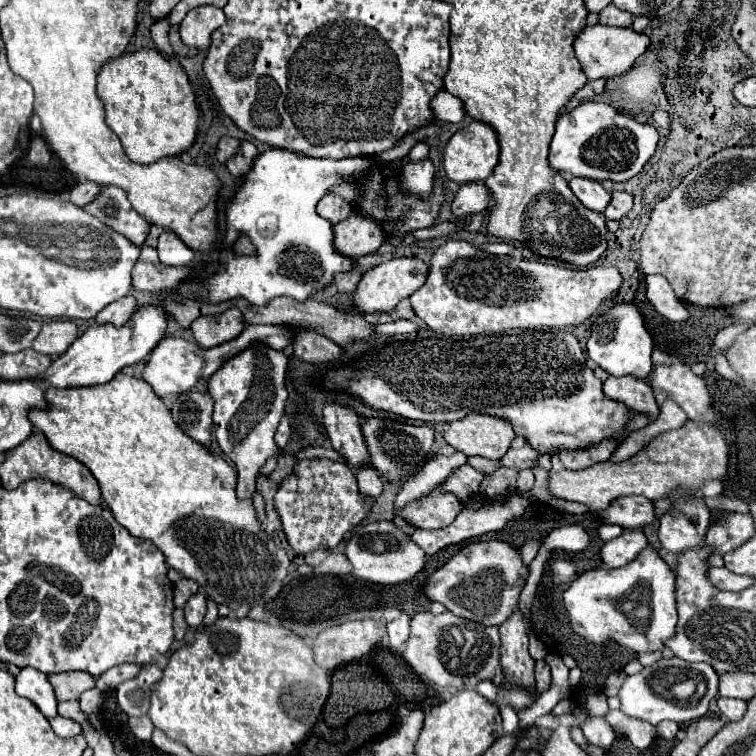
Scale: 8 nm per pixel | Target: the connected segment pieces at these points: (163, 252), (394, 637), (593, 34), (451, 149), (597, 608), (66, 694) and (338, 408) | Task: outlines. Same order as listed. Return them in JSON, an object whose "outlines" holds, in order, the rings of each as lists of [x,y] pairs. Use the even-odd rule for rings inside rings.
{"outlines":[[[[164,231],[158,237],[158,255],[160,261],[164,265],[172,265],[172,267],[182,267],[182,265],[190,265],[194,259],[194,251],[190,247],[186,247],[182,243],[182,239],[178,235],[174,235],[172,231]]],[[[400,615],[398,619],[388,623],[388,639],[390,639],[390,649],[396,653],[402,653],[402,645],[410,637],[410,615]]],[[[586,25],[576,39],[574,39],[574,51],[576,57],[584,69],[588,81],[602,79],[602,77],[614,77],[626,73],[634,61],[648,49],[650,39],[644,33],[636,33],[632,27],[610,27],[610,25]]],[[[472,121],[466,127],[462,127],[460,131],[456,131],[446,145],[446,151],[444,151],[446,177],[458,185],[484,181],[492,173],[492,169],[498,165],[498,153],[500,153],[500,147],[498,147],[494,129],[486,123]]],[[[648,543],[634,561],[620,569],[590,569],[582,573],[578,579],[572,581],[572,585],[564,591],[564,605],[570,617],[572,629],[582,635],[584,639],[604,645],[608,641],[616,641],[636,653],[644,651],[660,651],[664,649],[662,641],[670,635],[674,635],[678,613],[676,613],[676,597],[674,597],[674,573],[670,571],[668,563],[658,555],[658,551]]],[[[74,671],[74,673],[50,673],[48,681],[50,681],[58,701],[78,699],[82,691],[94,687],[94,677],[90,677],[88,673],[82,673],[82,671]]],[[[326,405],[322,425],[328,435],[328,443],[338,451],[350,467],[364,469],[370,465],[370,453],[360,429],[358,415],[342,405]]]]}

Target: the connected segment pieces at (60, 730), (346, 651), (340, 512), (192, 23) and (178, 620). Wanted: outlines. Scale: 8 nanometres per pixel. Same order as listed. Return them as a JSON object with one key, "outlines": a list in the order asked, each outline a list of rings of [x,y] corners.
{"outlines":[[[[56,715],[56,717],[48,719],[48,721],[50,721],[50,725],[52,725],[52,729],[54,729],[54,733],[58,737],[76,737],[82,731],[82,727],[74,719],[70,719],[70,717]]],[[[378,617],[348,621],[344,625],[322,631],[314,641],[314,655],[318,665],[330,671],[342,663],[368,655],[382,641],[384,627],[386,619]]],[[[302,459],[282,481],[274,501],[288,543],[298,553],[334,549],[372,509],[372,503],[364,501],[358,491],[354,471],[332,459]]],[[[198,7],[186,13],[180,23],[180,37],[186,47],[208,49],[212,33],[226,21],[226,15],[218,7]]],[[[175,608],[173,612],[173,627],[175,632],[175,639],[182,640],[188,629],[183,609]]]]}

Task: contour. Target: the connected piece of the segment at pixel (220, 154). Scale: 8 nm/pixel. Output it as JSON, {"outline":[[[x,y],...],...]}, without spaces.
{"outline":[[[222,137],[218,141],[218,151],[216,151],[216,159],[220,163],[226,163],[230,157],[234,157],[240,149],[240,141],[238,139],[232,139],[232,137]]]}

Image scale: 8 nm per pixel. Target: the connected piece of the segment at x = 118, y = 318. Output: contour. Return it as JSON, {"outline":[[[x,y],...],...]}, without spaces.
{"outline":[[[124,297],[122,301],[116,301],[116,303],[110,303],[108,307],[104,307],[98,315],[96,315],[96,321],[100,325],[104,323],[110,323],[114,327],[122,327],[134,313],[136,309],[136,299],[134,297]]]}

